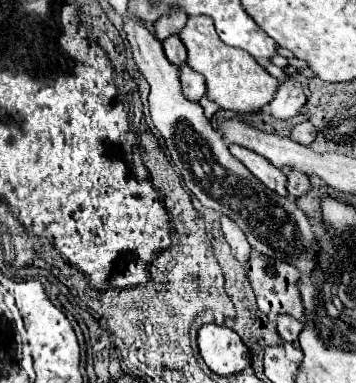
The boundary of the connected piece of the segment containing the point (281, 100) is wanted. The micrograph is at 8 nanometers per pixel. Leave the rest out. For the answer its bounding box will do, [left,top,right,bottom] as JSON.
[270,77,306,119]

